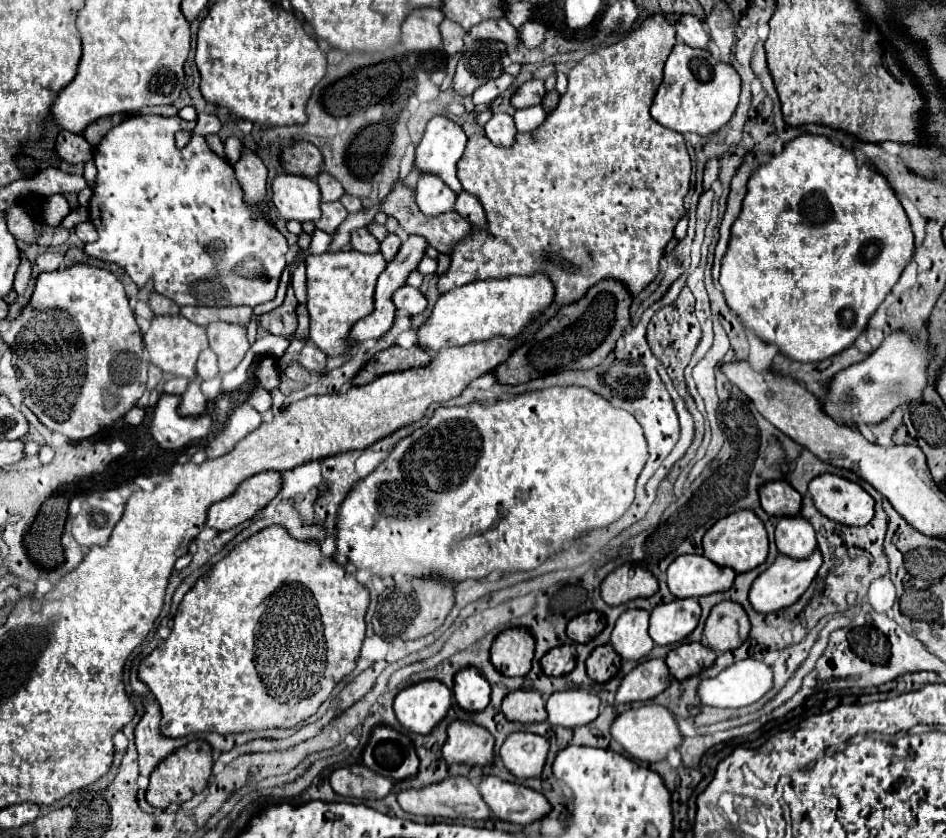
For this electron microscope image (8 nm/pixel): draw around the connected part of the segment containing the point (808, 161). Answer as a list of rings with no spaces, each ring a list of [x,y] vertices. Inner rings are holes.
[[[803,133],[797,139],[783,145],[783,151],[779,155],[773,155],[763,167],[759,165],[757,171],[751,175],[747,183],[747,195],[743,199],[743,209],[731,227],[731,241],[725,253],[725,261],[721,265],[719,283],[725,293],[727,305],[741,317],[743,325],[751,327],[757,333],[757,337],[761,337],[765,343],[777,345],[783,355],[795,361],[823,361],[851,347],[855,339],[865,331],[871,315],[879,309],[879,305],[885,301],[885,297],[891,293],[893,285],[897,283],[901,271],[913,259],[913,251],[915,245],[913,245],[911,221],[903,205],[899,203],[895,191],[885,181],[885,177],[877,173],[869,163],[859,165],[857,157],[851,151],[833,145],[827,137],[815,133]]]

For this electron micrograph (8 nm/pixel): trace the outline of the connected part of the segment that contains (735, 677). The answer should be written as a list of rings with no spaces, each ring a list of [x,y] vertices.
[[[743,659],[729,665],[717,677],[703,679],[697,687],[697,697],[701,705],[709,707],[745,707],[759,701],[771,687],[773,687],[773,673],[769,671],[769,665],[755,659]]]

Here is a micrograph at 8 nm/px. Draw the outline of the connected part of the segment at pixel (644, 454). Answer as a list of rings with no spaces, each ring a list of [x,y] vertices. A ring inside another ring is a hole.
[[[575,385],[551,387],[551,389],[515,395],[505,401],[493,401],[493,403],[473,401],[461,407],[439,407],[423,427],[399,439],[391,449],[389,457],[383,459],[371,475],[361,479],[361,483],[357,483],[353,491],[349,491],[349,499],[341,503],[341,517],[337,523],[337,551],[347,555],[347,559],[357,569],[371,569],[379,577],[393,577],[397,573],[403,573],[403,575],[437,573],[451,581],[465,581],[465,579],[485,579],[495,569],[529,571],[539,567],[553,553],[557,553],[563,547],[563,543],[577,539],[583,531],[591,531],[591,529],[599,529],[615,523],[633,503],[635,483],[647,459],[649,459],[649,451],[647,451],[645,435],[637,419],[627,415],[627,411],[613,407],[609,401],[589,391],[587,387],[575,387]]]

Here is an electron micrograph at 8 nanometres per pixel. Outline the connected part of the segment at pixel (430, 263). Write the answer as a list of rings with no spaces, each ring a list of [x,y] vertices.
[[[425,256],[419,263],[419,273],[421,275],[435,275],[437,273],[438,260]]]

